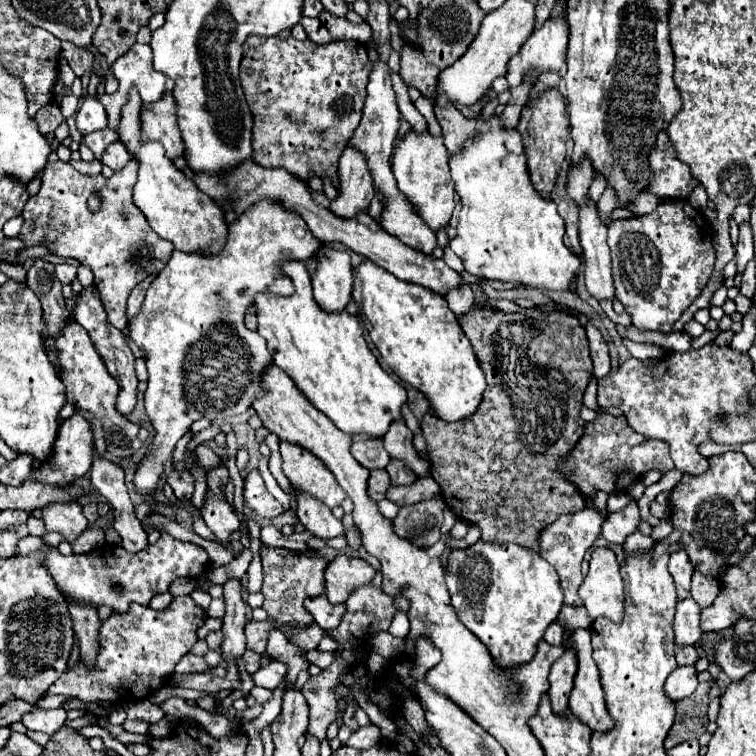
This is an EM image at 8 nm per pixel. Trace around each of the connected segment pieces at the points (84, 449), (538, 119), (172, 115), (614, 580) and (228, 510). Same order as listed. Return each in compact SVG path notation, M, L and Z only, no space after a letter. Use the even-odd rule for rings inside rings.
M76 412L60 424L60 434L56 438L52 460L42 464L34 478L44 484L70 484L90 470L92 452L92 424Z
M558 88L546 90L538 100L526 104L522 108L520 124L516 128L522 136L524 142L524 152L526 152L526 164L528 164L528 174L534 184L534 190L544 196L544 200L552 200L552 190L556 186L556 176L558 170L566 158L568 152L568 138L570 138L570 124L566 118L566 104L564 96L560 94Z
M170 92L156 104L150 104L142 112L142 136L144 140L156 140L164 146L170 160L184 154L184 142L176 124L176 106Z
M596 548L590 558L590 570L580 586L580 598L592 620L604 616L620 622L624 616L624 590L620 564L610 548Z
M206 494L202 518L204 518L206 526L214 532L214 536L222 542L230 542L228 536L232 536L232 532L240 530L240 520L236 518L232 506L228 502L212 498L210 494Z

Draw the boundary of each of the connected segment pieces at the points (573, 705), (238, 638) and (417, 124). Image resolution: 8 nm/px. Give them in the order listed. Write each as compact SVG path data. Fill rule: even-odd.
M578 628L574 634L570 634L568 648L576 650L576 660L578 660L574 688L570 694L570 710L592 730L606 732L614 726L614 720L606 712L600 674L596 662L592 660L590 630Z
M228 580L224 584L224 598L226 598L226 616L222 624L222 662L234 664L246 650L246 608L240 596L240 580Z
M391 72L391 81L393 89L396 93L397 105L401 115L409 122L411 127L417 133L428 132L428 126L424 117L419 113L412 103L408 86L403 82L398 72Z

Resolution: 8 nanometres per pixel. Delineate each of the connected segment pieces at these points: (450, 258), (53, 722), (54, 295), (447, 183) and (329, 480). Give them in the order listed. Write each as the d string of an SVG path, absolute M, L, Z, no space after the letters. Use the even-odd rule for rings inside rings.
M450 246L444 248L444 262L446 262L450 268L454 268L456 272L464 272L464 264L462 264L462 260L450 250Z
M56 708L56 710L32 710L28 714L24 714L22 724L28 730L40 730L46 734L54 734L58 732L66 722L66 710L64 708Z
M34 260L34 264L28 270L28 288L40 298L44 308L44 320L48 322L42 336L54 338L68 322L70 312L64 308L64 296L62 296L62 282L54 274L52 262L40 262Z
M408 132L394 150L392 172L398 182L398 190L408 198L416 208L416 214L434 230L442 230L450 224L454 212L454 180L448 168L448 152L442 144L442 138L430 134Z
M280 442L282 470L290 484L298 492L306 492L316 500L324 502L328 508L336 508L346 498L344 490L332 476L332 472L308 450L292 444Z

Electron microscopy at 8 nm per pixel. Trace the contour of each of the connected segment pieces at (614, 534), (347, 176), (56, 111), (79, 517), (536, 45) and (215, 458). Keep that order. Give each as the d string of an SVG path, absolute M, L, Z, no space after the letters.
M630 500L624 510L608 514L608 518L602 524L602 536L612 544L622 544L626 536L636 532L638 524L640 524L640 510L636 500Z
M346 148L338 164L338 196L330 202L330 212L338 218L354 218L360 212L366 212L370 200L374 198L372 176L368 172L364 156L354 148Z
M56 102L46 104L44 108L38 110L36 122L38 122L38 130L40 130L42 134L54 132L54 130L64 122L64 118L62 118L62 114L60 114L60 106L58 106Z
M76 502L44 506L42 520L44 520L48 532L60 534L70 544L88 528L88 520L82 514L82 506Z
M564 18L548 20L540 30L534 30L524 42L522 50L510 60L506 80L510 88L524 82L528 72L544 74L558 72L566 66L568 48L568 24Z
M200 444L200 446L196 448L196 466L198 466L198 468L210 472L212 468L216 468L216 466L220 466L220 464L222 464L222 458L220 458L212 448L208 448L208 446L204 446L204 444Z

